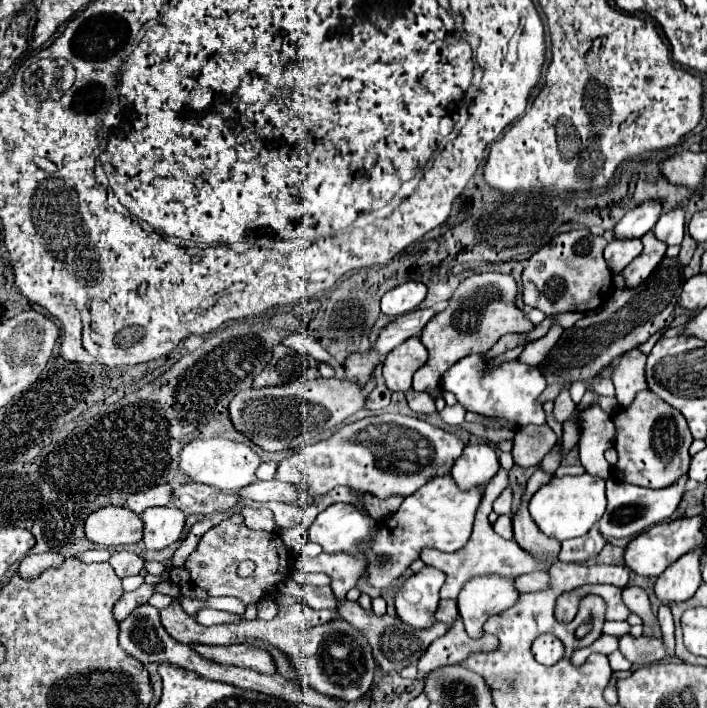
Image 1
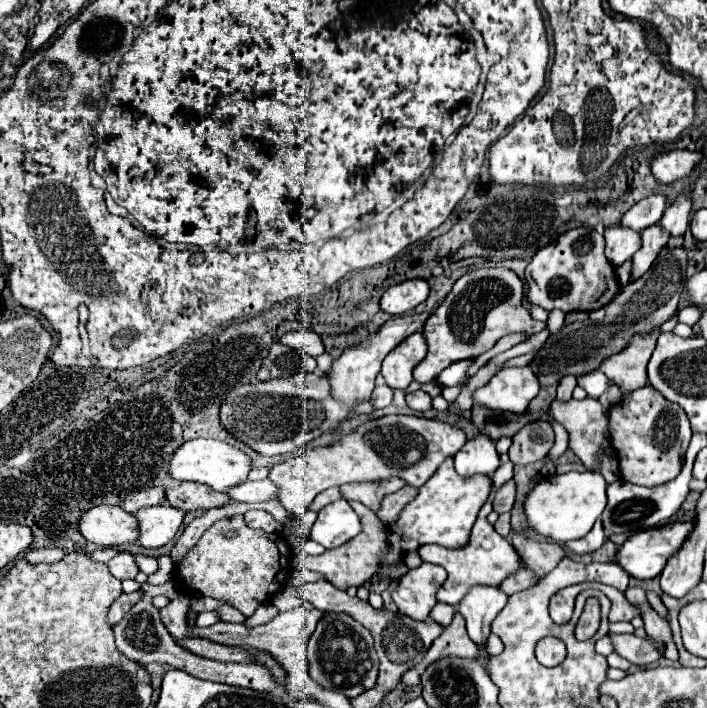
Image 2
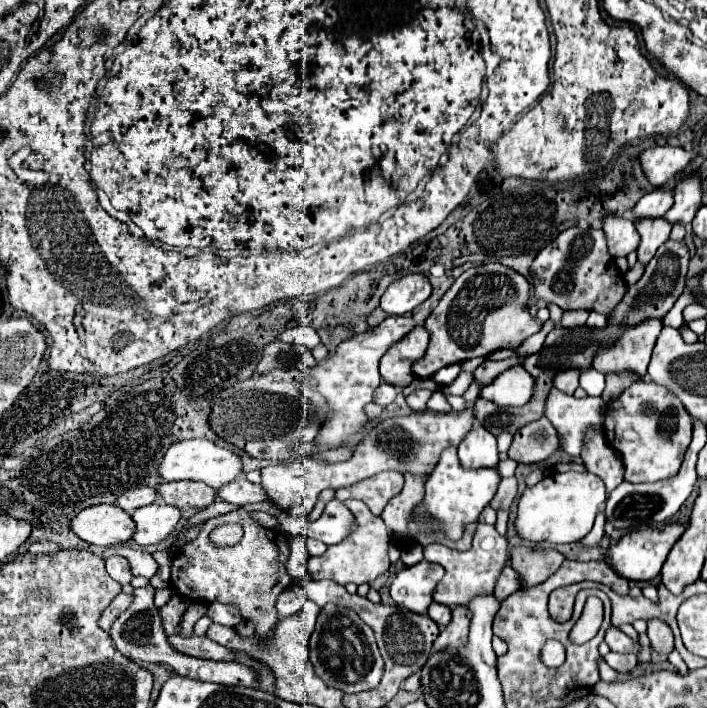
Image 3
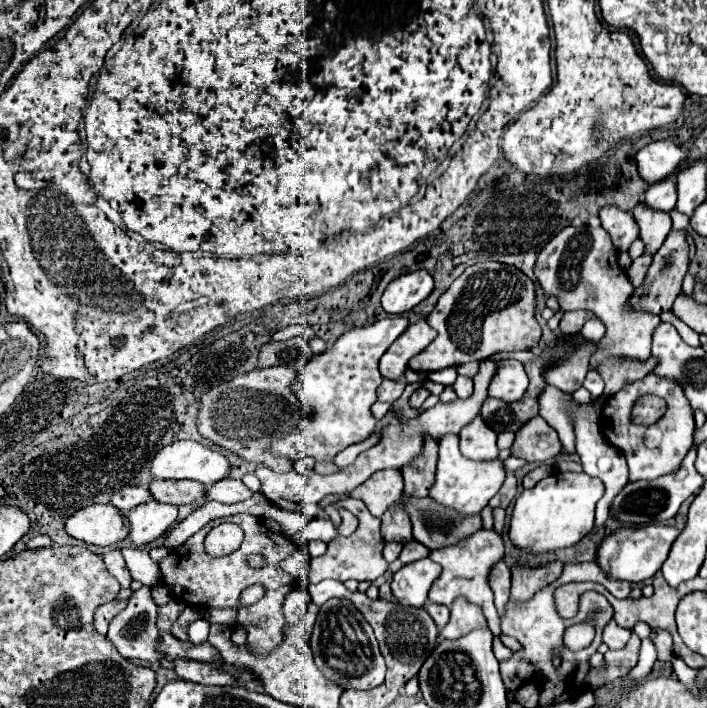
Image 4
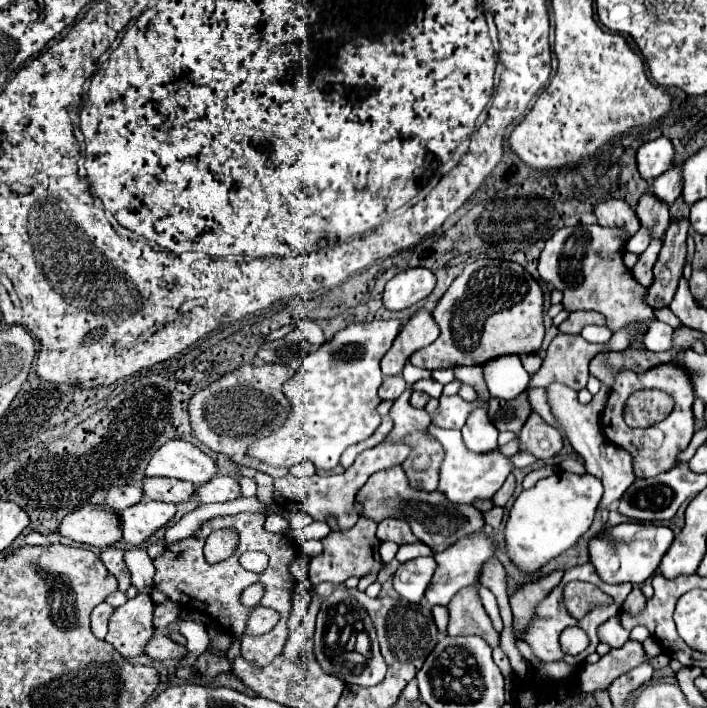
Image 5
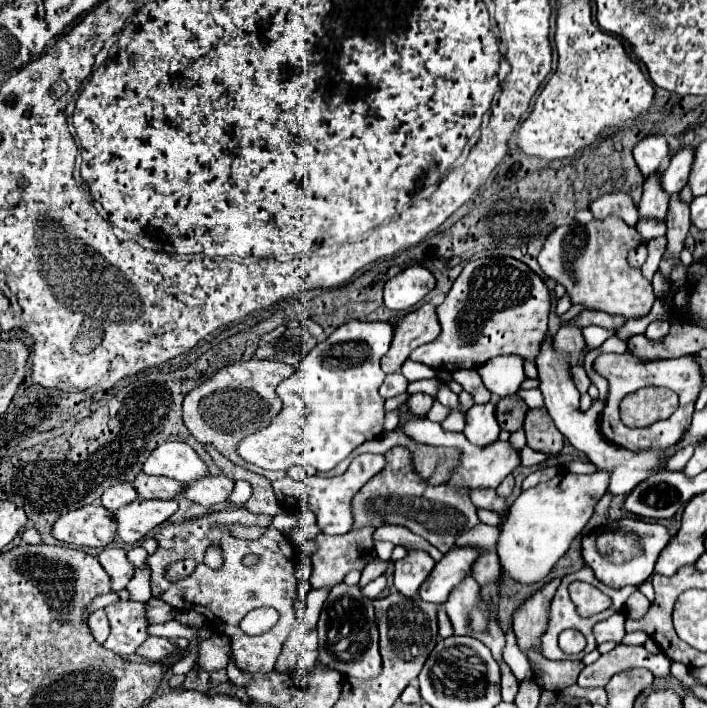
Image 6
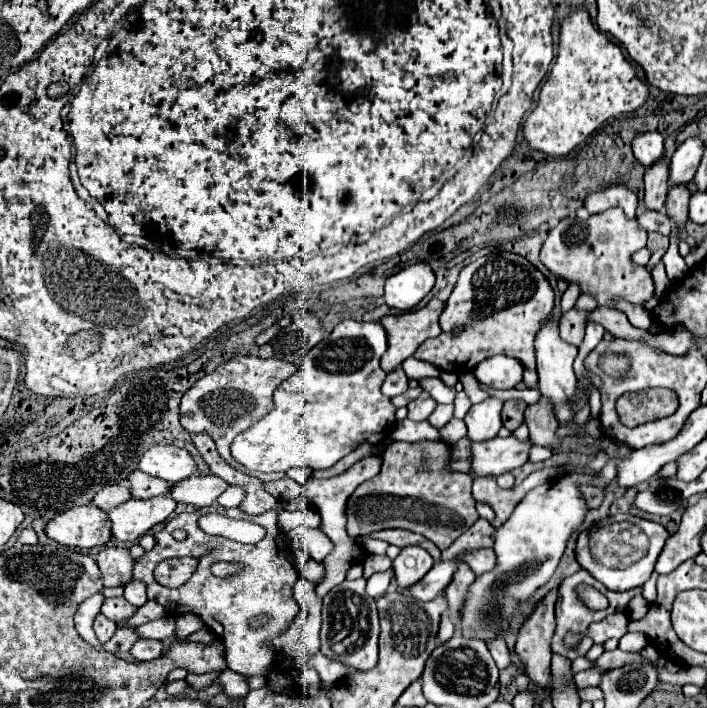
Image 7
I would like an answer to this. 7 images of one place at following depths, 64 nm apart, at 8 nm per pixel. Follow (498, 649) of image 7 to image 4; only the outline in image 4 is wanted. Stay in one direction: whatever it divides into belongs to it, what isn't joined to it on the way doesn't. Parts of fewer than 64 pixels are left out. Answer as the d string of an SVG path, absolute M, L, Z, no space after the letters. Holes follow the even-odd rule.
M456 598L450 606L450 622L440 630L442 638L456 640L474 628L486 628L486 618L482 608L468 602L466 598Z

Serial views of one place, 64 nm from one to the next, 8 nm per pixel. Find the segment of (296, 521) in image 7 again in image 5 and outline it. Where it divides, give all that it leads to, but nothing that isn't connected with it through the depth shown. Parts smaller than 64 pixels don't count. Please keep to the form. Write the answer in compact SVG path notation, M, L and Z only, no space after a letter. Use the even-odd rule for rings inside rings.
M278 514L266 518L266 528L268 528L270 532L282 532L282 534L288 534L288 532L290 532L288 520L282 518L282 516L278 516Z

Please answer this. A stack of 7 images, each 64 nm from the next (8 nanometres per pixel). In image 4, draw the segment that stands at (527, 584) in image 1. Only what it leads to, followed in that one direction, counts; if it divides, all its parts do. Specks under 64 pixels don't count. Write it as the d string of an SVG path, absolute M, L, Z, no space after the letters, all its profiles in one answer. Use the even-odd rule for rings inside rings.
M502 560L492 566L490 576L488 576L488 584L496 596L498 612L504 610L508 604L508 594L510 594L510 568Z

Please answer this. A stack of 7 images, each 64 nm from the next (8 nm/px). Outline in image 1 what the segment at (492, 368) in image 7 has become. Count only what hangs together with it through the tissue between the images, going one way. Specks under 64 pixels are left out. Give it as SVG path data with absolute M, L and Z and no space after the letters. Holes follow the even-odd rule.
M482 354L468 356L464 360L458 360L440 380L440 386L448 392L454 392L458 402L466 406L466 410L482 414L482 416L496 416L504 420L516 420L520 426L524 424L544 424L546 416L542 406L536 404L538 396L546 388L546 380L542 372L536 366L528 366L520 360L512 360L502 364L500 368L486 372L486 360L482 360Z

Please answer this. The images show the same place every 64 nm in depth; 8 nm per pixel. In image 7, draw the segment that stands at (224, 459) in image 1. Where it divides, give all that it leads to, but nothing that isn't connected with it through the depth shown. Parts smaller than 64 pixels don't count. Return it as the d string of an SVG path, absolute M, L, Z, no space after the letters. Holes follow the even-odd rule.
M154 446L148 448L138 462L138 470L176 484L196 474L196 464L184 448L176 446Z

